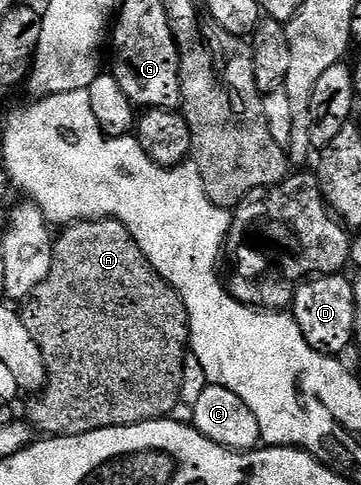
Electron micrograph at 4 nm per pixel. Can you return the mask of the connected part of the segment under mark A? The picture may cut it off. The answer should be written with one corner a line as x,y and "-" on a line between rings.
80,220
76,224
65,225
59,232
62,233
57,233
54,242
52,270
48,270
48,278
44,278
44,282
40,282
36,290
32,290
32,294
20,308
24,326
28,326
28,334
36,338
36,346
40,346
46,367
46,387
37,398
31,399
34,401
30,404
29,423
39,433
52,437
79,436
101,428
123,428
129,424
167,419
180,398
185,358
190,346
190,319
180,294
152,267
144,250
140,250
136,238
132,238
132,234
118,220

